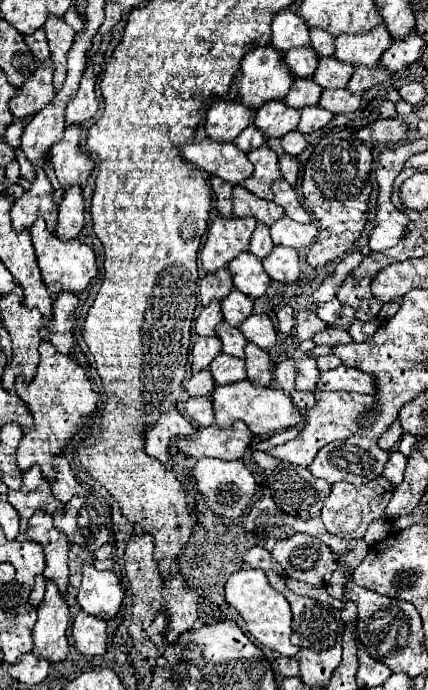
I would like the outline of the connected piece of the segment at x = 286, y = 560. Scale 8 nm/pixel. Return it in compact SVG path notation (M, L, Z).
M293 534L275 542L273 558L283 566L285 574L313 586L325 586L335 572L335 556L325 542L309 534Z

